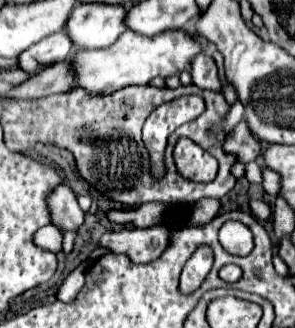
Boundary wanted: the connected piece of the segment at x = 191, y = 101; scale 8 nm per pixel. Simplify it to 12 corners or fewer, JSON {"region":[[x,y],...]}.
{"region":[[196,94],[158,106],[146,120],[142,136],[162,176],[168,136],[204,112]]}

